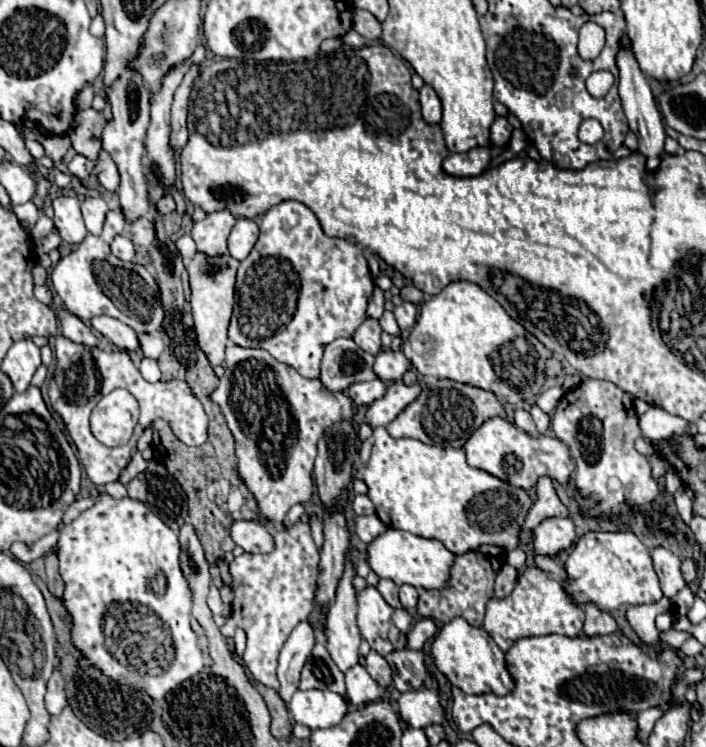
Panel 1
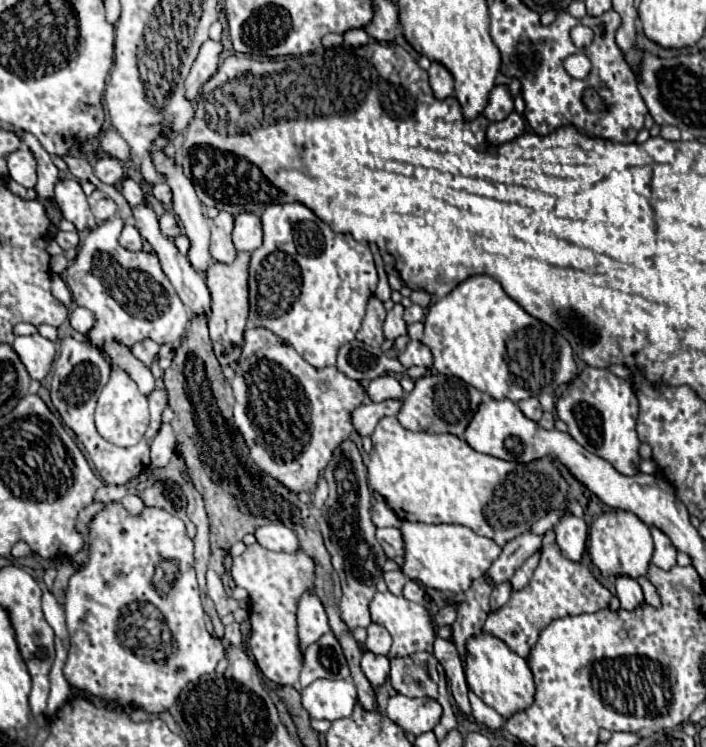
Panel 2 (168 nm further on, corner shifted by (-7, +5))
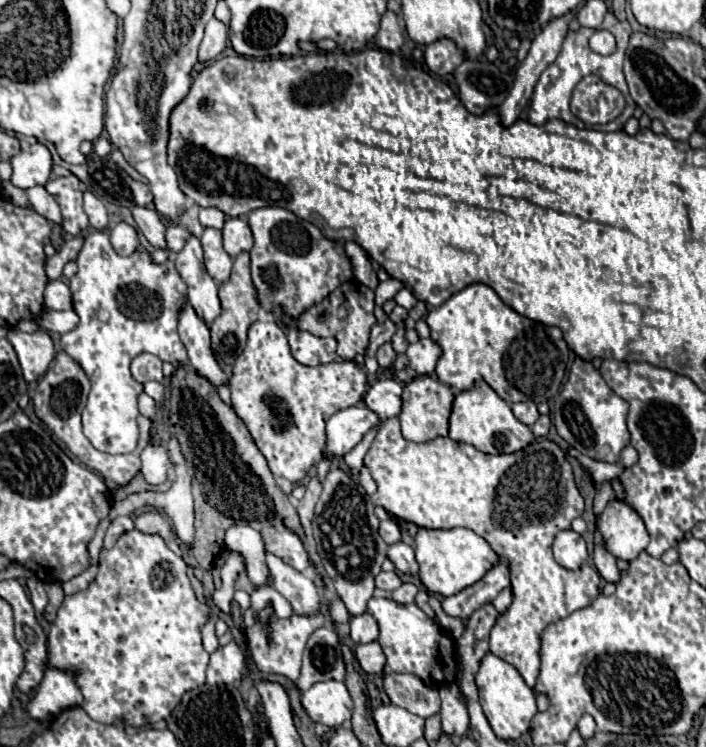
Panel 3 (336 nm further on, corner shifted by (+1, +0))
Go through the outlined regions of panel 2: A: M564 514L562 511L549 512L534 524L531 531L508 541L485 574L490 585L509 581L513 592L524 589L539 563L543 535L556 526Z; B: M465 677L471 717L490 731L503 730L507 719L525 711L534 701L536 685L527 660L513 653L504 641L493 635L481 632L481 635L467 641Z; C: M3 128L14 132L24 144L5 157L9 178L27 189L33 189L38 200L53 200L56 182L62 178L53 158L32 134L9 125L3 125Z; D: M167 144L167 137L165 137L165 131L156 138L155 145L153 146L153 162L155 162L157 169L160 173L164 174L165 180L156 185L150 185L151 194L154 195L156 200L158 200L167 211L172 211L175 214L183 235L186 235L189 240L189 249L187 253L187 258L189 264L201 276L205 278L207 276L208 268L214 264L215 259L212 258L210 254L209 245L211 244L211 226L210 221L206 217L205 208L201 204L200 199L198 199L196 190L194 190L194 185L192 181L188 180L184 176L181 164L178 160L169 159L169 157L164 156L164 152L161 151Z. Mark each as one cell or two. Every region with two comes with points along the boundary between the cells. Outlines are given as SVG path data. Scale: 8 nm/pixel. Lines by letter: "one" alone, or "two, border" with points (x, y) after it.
A: two, border (538, 552), (534, 552), (513, 573), (509, 580)
B: two, border (469, 690), (491, 706), (505, 721)
C: two, border (24, 145), (34, 154), (36, 161), (36, 181), (33, 188)
D: two, border (164, 180), (171, 190), (172, 210)

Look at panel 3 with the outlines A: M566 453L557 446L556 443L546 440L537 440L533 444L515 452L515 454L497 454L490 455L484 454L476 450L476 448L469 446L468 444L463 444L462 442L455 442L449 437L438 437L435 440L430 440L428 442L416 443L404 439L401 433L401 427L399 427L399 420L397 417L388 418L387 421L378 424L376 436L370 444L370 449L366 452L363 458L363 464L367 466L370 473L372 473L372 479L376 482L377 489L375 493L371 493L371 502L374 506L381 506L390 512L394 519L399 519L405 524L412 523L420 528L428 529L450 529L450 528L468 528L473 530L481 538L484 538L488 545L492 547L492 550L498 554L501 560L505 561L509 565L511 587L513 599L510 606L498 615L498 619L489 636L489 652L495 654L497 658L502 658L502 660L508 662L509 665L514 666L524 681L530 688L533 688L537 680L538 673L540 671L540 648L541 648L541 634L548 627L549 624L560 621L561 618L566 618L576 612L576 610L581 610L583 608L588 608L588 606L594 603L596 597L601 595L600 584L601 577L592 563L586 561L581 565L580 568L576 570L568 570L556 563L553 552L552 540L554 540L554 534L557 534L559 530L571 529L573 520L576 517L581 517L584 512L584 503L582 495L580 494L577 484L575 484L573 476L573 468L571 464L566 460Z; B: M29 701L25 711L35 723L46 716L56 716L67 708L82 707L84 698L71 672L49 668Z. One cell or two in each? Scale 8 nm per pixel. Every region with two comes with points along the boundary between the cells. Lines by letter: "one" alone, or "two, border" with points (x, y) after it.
A: one
B: one

